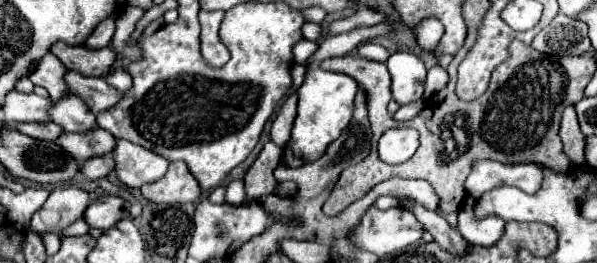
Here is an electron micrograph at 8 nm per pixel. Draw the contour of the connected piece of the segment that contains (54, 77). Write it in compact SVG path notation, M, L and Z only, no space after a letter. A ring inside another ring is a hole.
M48 55L44 57L44 61L40 61L36 65L36 69L30 73L30 81L34 85L42 85L48 89L52 101L60 101L64 95L70 95L70 89L64 81L64 75L66 75L66 67L62 61L58 61L56 55Z

